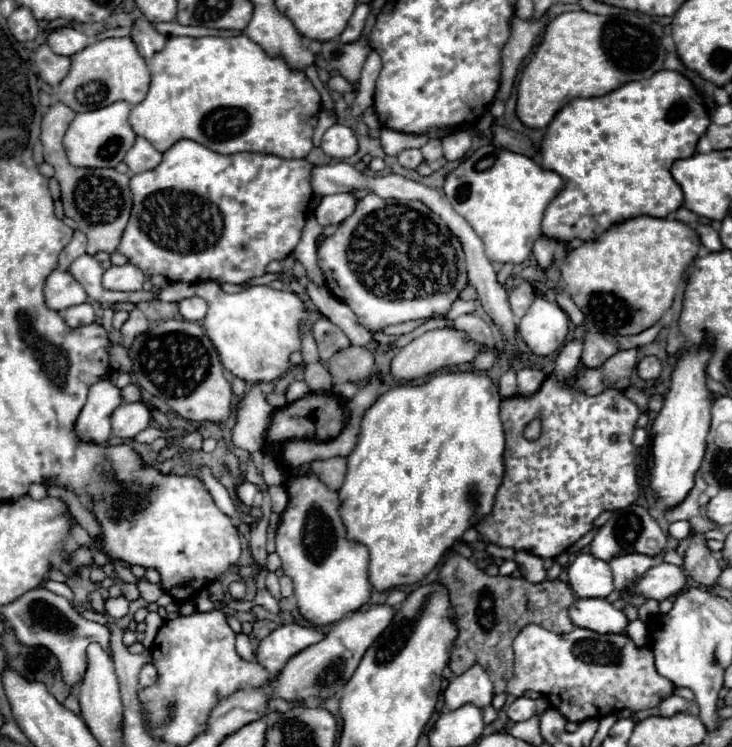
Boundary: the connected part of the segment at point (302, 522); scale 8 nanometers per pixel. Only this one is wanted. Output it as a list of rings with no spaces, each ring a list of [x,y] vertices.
[[[316,476],[290,478],[286,490],[290,500],[286,510],[282,512],[282,520],[278,526],[276,554],[282,560],[282,572],[294,582],[294,598],[298,602],[300,614],[314,626],[328,626],[368,604],[372,592],[372,586],[368,582],[368,550],[362,544],[346,540],[346,530],[338,516],[338,492],[326,488]]]

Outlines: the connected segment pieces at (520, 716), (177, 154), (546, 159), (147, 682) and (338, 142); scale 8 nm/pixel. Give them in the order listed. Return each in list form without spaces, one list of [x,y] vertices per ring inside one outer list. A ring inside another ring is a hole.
[[[520,696],[520,698],[516,698],[516,700],[510,704],[510,708],[506,710],[506,714],[508,714],[508,718],[510,718],[512,722],[528,720],[528,718],[534,716],[534,700]]]
[[[180,140],[164,154],[164,160],[160,162],[160,166],[156,166],[150,172],[142,172],[142,174],[132,176],[130,190],[134,194],[134,208],[132,208],[130,222],[124,230],[124,236],[120,240],[118,252],[124,254],[128,258],[128,262],[138,266],[146,276],[162,274],[170,282],[196,284],[196,282],[216,280],[216,282],[240,284],[240,282],[246,282],[250,278],[264,276],[266,266],[272,260],[284,260],[286,256],[290,256],[290,252],[296,248],[296,244],[300,240],[300,234],[302,234],[302,228],[306,222],[306,208],[314,196],[314,192],[310,188],[310,176],[312,176],[312,164],[308,160],[286,160],[286,158],[280,158],[274,154],[258,154],[258,152],[240,152],[240,154],[224,156],[224,154],[218,154],[218,152],[198,144],[194,140]]]
[[[660,70],[654,76],[624,84],[598,98],[574,98],[548,124],[540,154],[542,168],[558,172],[564,188],[548,204],[542,220],[542,232],[548,238],[570,242],[574,238],[594,240],[612,224],[634,218],[666,218],[682,206],[682,188],[674,182],[670,168],[680,158],[696,154],[696,144],[710,126],[704,96],[680,72]]]
[[[146,664],[140,672],[140,686],[148,688],[148,686],[156,684],[156,680],[158,680],[158,670],[154,668],[154,664]]]
[[[344,124],[330,126],[322,138],[322,150],[338,160],[354,156],[358,152],[358,136],[354,128]]]

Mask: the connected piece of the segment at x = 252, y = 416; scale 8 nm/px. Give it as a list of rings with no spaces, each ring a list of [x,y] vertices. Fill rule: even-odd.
[[[252,386],[236,408],[236,426],[232,430],[234,444],[246,448],[250,454],[260,452],[272,412],[274,408],[262,396],[260,386]]]

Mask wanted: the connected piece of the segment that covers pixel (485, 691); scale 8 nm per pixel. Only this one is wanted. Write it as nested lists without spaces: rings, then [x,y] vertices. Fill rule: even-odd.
[[[474,664],[462,676],[452,678],[444,692],[444,702],[448,710],[460,708],[462,704],[474,704],[478,708],[488,708],[492,704],[492,682],[488,674]]]

